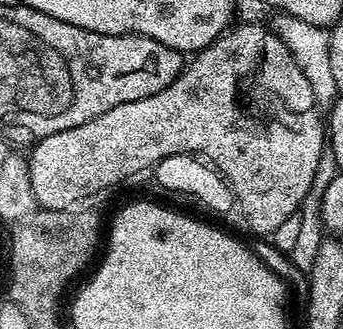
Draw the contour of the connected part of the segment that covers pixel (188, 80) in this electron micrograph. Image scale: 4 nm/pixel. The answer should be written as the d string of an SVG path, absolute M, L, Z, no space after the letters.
M232 25L222 36L209 43L203 50L194 55L195 58L186 63L182 74L169 84L169 88L161 88L161 92L153 92L153 96L145 96L141 100L133 100L129 104L117 104L117 108L109 108L101 116L89 120L85 124L77 124L77 128L69 128L65 132L57 132L53 136L45 136L38 139L30 147L28 164L28 178L31 181L32 196L36 203L44 210L69 210L73 204L79 204L82 198L87 198L90 194L99 194L102 190L107 190L110 186L115 186L118 182L123 182L126 178L131 178L134 174L139 174L142 170L150 171L166 157L174 154L189 154L202 156L211 166L223 175L224 180L231 186L235 195L238 209L243 209L243 214L247 217L247 226L255 236L271 236L274 230L279 230L287 221L294 219L300 213L300 206L305 200L306 193L309 192L310 184L313 183L317 171L318 160L325 147L325 122L321 117L321 111L316 106L313 91L309 88L309 82L305 80L305 75L297 66L297 60L290 54L289 48L278 38L274 32L266 25L263 26L235 26Z

